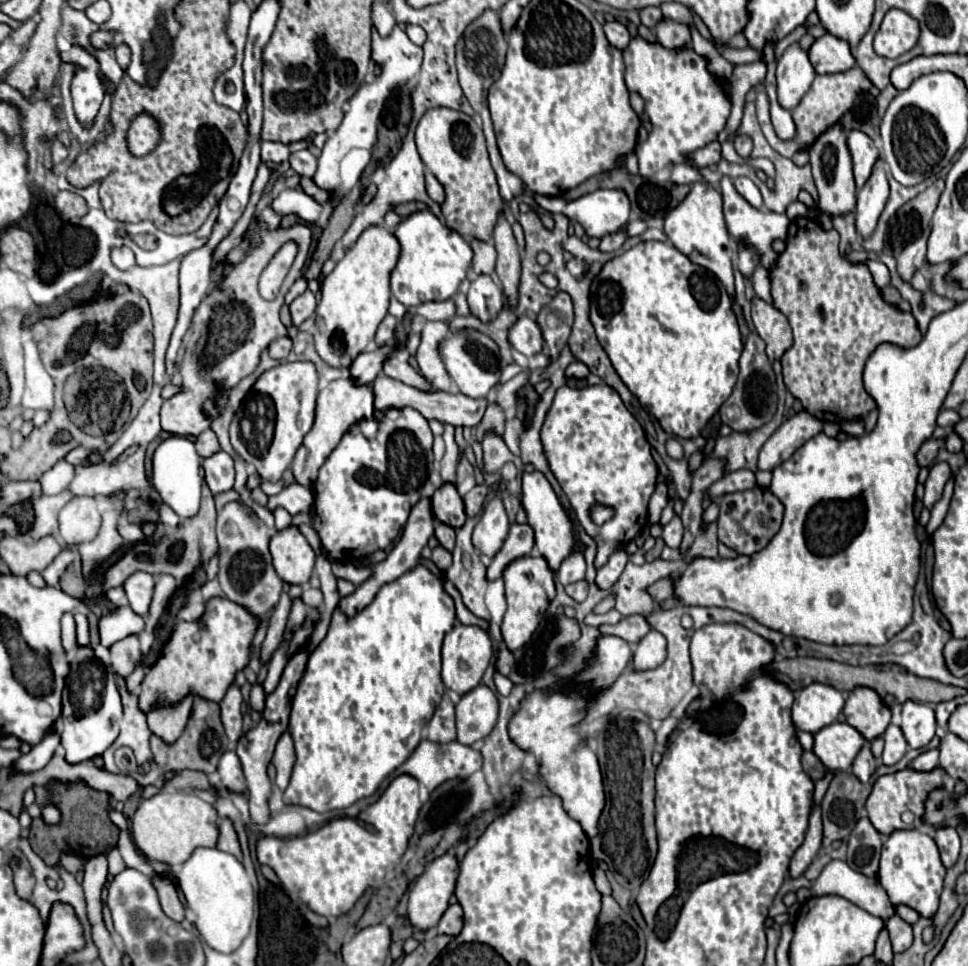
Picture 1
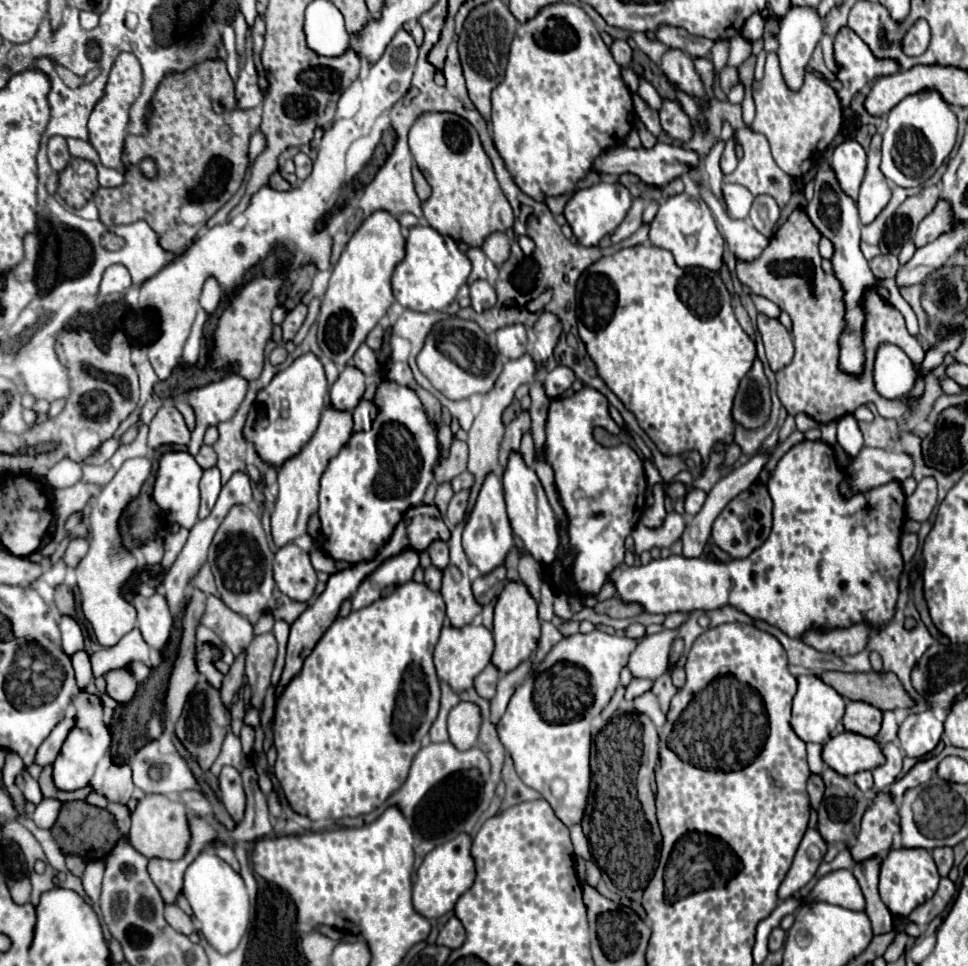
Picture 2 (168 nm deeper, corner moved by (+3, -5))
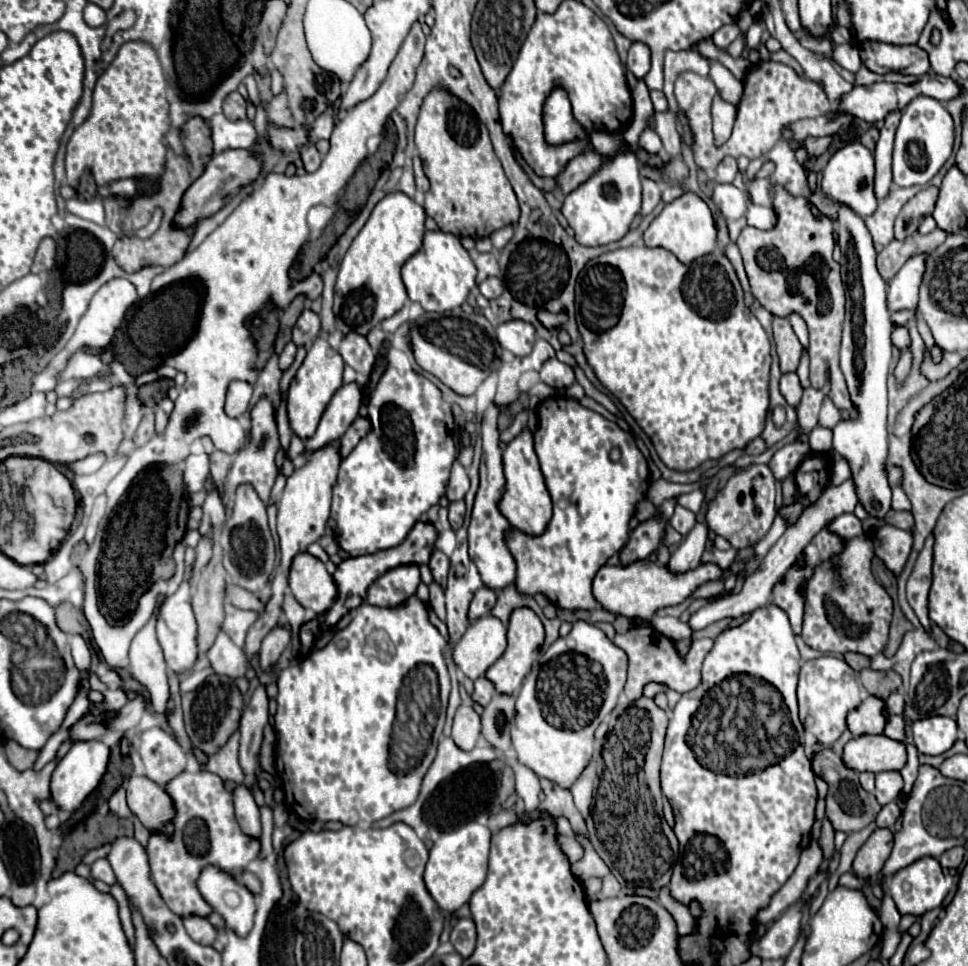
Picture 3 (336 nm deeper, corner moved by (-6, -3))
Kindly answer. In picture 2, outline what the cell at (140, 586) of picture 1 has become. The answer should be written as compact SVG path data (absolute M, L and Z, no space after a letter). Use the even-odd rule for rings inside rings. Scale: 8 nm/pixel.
M154 592L148 598L142 594L136 594L132 604L138 612L138 628L144 640L152 648L162 650L168 644L170 630L172 630L172 614L168 610L164 596L160 592Z

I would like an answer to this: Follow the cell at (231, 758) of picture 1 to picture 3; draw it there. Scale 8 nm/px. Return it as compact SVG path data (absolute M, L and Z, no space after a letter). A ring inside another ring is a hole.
M237 786L233 798L235 798L235 816L241 830L251 838L259 838L261 822L259 822L259 808L253 800L253 794L245 786Z

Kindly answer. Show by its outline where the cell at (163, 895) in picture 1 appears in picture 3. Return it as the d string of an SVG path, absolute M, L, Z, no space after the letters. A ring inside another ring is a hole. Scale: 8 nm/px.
M193 916L193 918L185 918L183 924L185 924L187 934L189 934L195 942L199 942L199 944L203 944L203 946L211 946L211 944L215 942L215 938L217 938L217 928L215 928L207 918Z

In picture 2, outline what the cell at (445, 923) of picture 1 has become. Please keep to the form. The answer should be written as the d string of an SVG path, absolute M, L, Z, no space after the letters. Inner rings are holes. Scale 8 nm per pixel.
M452 916L438 932L438 938L436 938L436 944L442 944L442 946L448 946L448 948L460 948L464 942L464 926L462 922Z

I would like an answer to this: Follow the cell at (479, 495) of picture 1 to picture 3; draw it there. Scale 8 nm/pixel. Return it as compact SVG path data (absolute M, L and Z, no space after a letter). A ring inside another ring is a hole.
M451 502L449 504L449 522L453 530L459 530L463 524L463 514L465 514L465 502Z

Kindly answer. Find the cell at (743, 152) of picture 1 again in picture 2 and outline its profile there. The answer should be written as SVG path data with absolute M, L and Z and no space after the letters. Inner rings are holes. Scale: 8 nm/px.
M730 140L730 142L726 142L726 148L724 148L724 154L722 154L722 160L720 160L722 172L724 172L724 174L734 172L736 164L738 164L738 158L736 158L736 144L734 140Z

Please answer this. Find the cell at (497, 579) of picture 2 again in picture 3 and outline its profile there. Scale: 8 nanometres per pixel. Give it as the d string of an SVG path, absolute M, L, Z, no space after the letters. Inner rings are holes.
M479 588L475 594L473 594L473 600L469 604L469 622L485 616L491 612L491 608L495 606L495 592L489 590L489 588Z

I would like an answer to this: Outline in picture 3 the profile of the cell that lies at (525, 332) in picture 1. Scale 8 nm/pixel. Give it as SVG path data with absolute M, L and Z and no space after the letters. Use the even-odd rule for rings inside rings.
M509 320L497 326L499 344L515 356L525 356L533 348L535 328L523 320Z

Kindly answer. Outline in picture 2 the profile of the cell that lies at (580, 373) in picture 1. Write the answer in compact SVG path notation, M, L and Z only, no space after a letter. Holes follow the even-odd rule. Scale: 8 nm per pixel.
M556 366L552 372L546 374L544 378L544 388L546 388L546 394L550 398L558 398L562 396L570 386L572 382L576 380L576 374L568 368L568 366Z

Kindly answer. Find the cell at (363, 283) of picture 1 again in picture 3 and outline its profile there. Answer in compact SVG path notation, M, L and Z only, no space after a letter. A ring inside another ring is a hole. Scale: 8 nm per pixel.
M391 192L383 200L377 202L369 220L365 222L365 226L361 228L361 232L357 234L357 238L349 246L349 250L347 250L341 266L339 266L339 276L337 276L337 284L335 284L333 312L335 312L337 322L343 328L365 336L381 320L391 318L395 312L399 312L405 306L407 290L405 290L403 280L401 280L401 266L421 248L421 240L423 240L423 234L425 234L425 218L427 218L425 208L419 206L407 194Z

